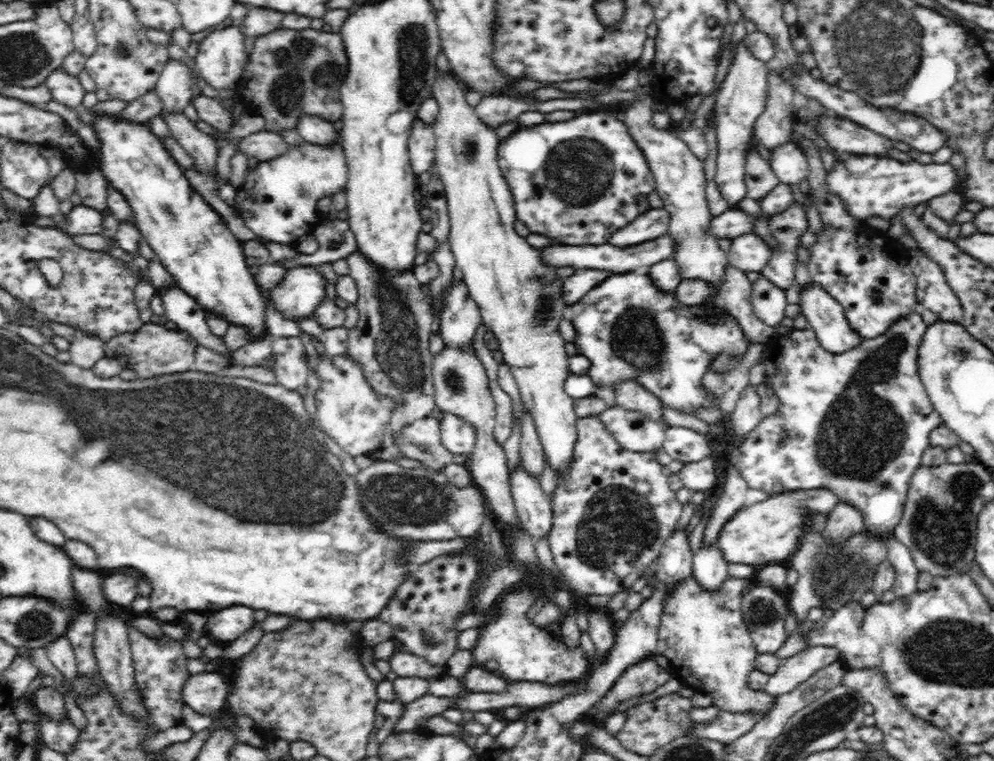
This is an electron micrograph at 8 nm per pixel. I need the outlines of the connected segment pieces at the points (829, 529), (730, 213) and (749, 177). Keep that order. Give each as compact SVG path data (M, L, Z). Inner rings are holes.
M842 499L839 500L839 504L835 506L833 512L828 515L826 525L826 530L823 533L824 536L828 537L830 543L846 541L852 538L854 534L865 530L862 513Z
M730 209L713 217L710 231L718 239L734 239L749 234L755 218L748 216L743 210Z
M755 149L745 156L745 183L747 198L756 201L764 198L779 183L769 162Z

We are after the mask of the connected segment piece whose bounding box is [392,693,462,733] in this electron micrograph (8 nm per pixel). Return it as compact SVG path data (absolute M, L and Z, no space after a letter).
M428 693L428 696L424 695L412 702L408 702L408 704L403 704L401 710L402 714L392 732L401 733L415 730L419 725L422 725L425 720L437 715L442 715L444 710L452 709L452 702L454 702L456 698L460 698L460 696L462 696L462 694L452 696L452 698L436 698L436 696L430 696L430 693Z

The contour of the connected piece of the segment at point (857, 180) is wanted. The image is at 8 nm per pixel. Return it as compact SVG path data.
M848 154L848 160L844 160L844 162L835 162L835 166L832 167L832 169L828 173L828 189L832 189L834 193L837 193L838 196L841 197L842 204L845 205L845 208L848 209L850 213L854 217L857 217L858 220L866 220L866 218L872 218L872 216L881 216L881 218L885 218L886 220L890 220L891 222L891 216L896 212L899 211L904 205L909 205L909 208L914 208L915 206L918 206L918 204L922 204L922 202L929 202L931 198L934 198L935 196L942 196L945 192L948 192L949 190L956 189L956 188L962 188L963 182L961 180L958 180L958 175L956 175L956 171L952 169L952 165L950 163L944 163L944 164L937 164L937 163L929 163L929 164L922 164L918 163L917 161L913 160L907 163L903 163L902 161L898 161L896 159L893 159L890 157L879 157L876 155L852 155Z

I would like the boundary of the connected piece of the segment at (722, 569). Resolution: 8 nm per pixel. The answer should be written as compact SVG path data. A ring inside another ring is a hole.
M714 546L701 547L693 554L693 576L704 591L717 593L728 580L728 562Z

